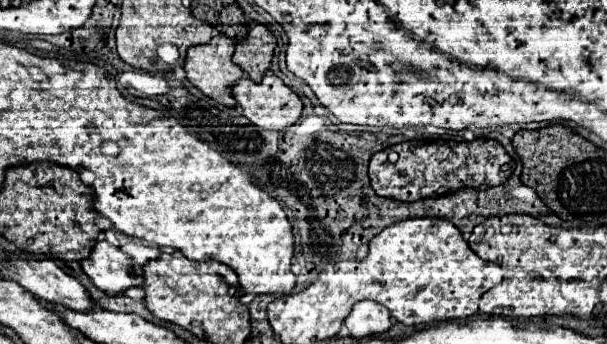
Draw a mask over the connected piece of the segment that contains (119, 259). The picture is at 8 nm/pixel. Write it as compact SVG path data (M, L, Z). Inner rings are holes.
M97 241L91 255L81 261L81 267L95 287L109 295L123 293L127 287L141 287L143 283L141 265L107 241Z

